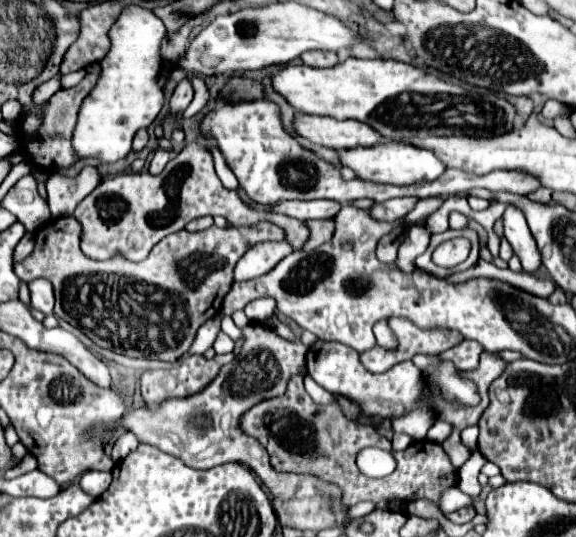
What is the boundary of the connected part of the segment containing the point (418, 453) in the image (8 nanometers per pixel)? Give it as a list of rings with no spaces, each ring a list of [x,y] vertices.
[[[301,374],[291,376],[287,392],[283,396],[263,400],[259,402],[259,406],[247,410],[247,414],[243,414],[241,418],[241,430],[257,438],[265,448],[271,446],[271,458],[275,458],[275,470],[317,474],[319,478],[337,484],[343,490],[343,504],[347,508],[355,506],[361,500],[381,502],[389,498],[399,498],[405,500],[407,504],[411,502],[411,496],[413,500],[427,498],[439,502],[441,492],[457,484],[457,470],[451,466],[445,450],[429,440],[413,442],[407,450],[393,452],[397,458],[397,468],[393,474],[385,478],[363,476],[355,464],[357,452],[367,446],[379,446],[383,450],[391,450],[391,442],[373,426],[345,418],[337,402],[327,406],[313,404],[311,396],[303,388]]]

